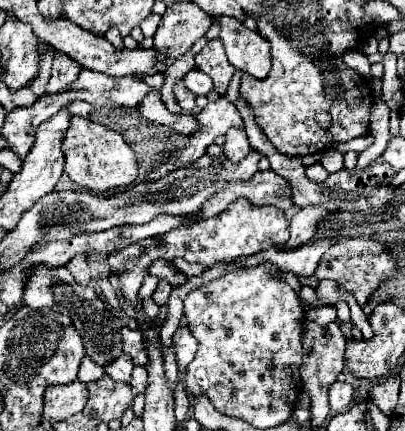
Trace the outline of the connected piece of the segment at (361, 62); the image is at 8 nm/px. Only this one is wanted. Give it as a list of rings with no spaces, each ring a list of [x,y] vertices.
[[[345,52],[345,64],[355,70],[361,77],[368,78],[371,76],[371,63],[367,60],[365,54],[361,52]]]

